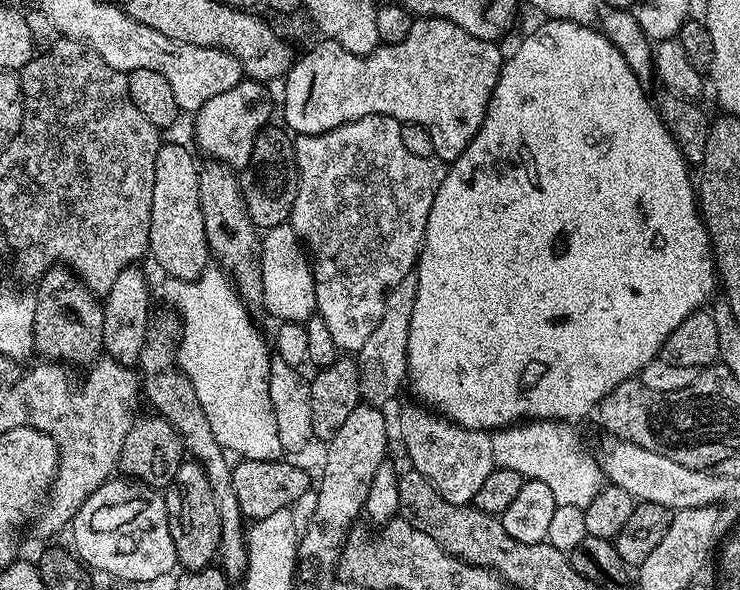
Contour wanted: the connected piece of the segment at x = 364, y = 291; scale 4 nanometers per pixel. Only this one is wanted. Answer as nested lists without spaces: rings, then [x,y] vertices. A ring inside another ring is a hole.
[[[367,116],[361,120],[338,126],[329,132],[313,136],[296,136],[294,140],[300,181],[298,182],[298,194],[294,198],[290,223],[310,257],[312,277],[316,279],[316,312],[326,322],[337,349],[344,354],[355,354],[360,351],[360,347],[366,343],[366,338],[374,334],[374,326],[382,322],[382,310],[386,310],[390,290],[394,290],[394,286],[398,286],[402,278],[413,275],[416,258],[420,254],[420,245],[423,244],[426,234],[426,218],[434,202],[438,176],[432,173],[433,161],[418,158],[418,154],[410,154],[410,150],[406,150],[406,145],[402,142],[400,125],[400,121],[389,116]]]

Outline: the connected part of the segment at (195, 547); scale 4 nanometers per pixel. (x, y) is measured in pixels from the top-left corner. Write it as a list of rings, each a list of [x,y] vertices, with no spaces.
[[[191,458],[185,459],[184,464],[178,466],[178,474],[174,474],[167,488],[163,489],[162,495],[166,502],[170,538],[174,538],[177,565],[190,572],[209,567],[217,559],[220,550],[222,526],[218,518],[218,506],[214,502],[214,490],[210,490],[204,465]]]

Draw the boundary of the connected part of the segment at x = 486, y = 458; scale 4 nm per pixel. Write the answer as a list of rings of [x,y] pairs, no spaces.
[[[423,406],[415,407],[406,409],[400,416],[400,436],[412,463],[409,465],[422,474],[422,478],[426,478],[426,482],[446,498],[446,502],[471,505],[474,494],[478,494],[482,482],[490,478],[496,467],[491,435],[458,426]]]

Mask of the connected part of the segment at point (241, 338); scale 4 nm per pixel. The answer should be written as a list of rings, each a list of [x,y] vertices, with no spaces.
[[[209,266],[205,268],[204,273],[197,280],[172,280],[169,283],[168,296],[172,299],[171,307],[174,309],[175,315],[178,317],[178,324],[184,329],[178,332],[178,347],[176,349],[176,358],[178,367],[190,378],[190,382],[194,386],[194,394],[198,394],[198,402],[202,402],[202,410],[206,410],[206,422],[210,422],[210,430],[214,434],[214,438],[218,438],[218,442],[229,453],[235,454],[237,457],[246,460],[278,460],[281,459],[282,449],[278,438],[278,425],[275,422],[274,407],[271,406],[270,386],[268,385],[268,370],[270,361],[270,348],[264,345],[264,340],[260,337],[260,332],[256,329],[256,324],[252,321],[252,316],[247,312],[245,301],[242,299],[241,293],[238,291],[235,283],[230,279],[227,272],[219,267]]]

